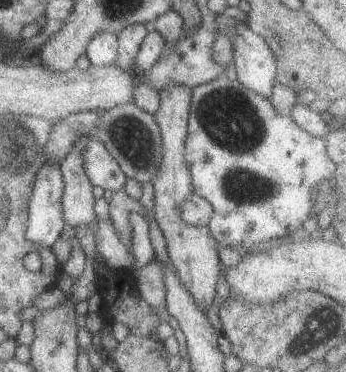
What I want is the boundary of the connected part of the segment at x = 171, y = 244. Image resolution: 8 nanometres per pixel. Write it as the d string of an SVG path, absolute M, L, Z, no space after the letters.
M169 84L157 91L158 106L152 115L160 133L160 163L158 164L157 173L151 181L153 187L152 211L154 213L152 216L164 237L166 252L171 265L174 267L180 286L191 296L195 305L205 312L211 306L211 301L213 301L215 283L219 279L219 273L221 273L223 266L216 254L218 249L216 241L209 235L206 226L190 226L180 218L181 202L192 193L189 170L184 162L183 149L184 137L186 136L186 119L190 108L190 90L184 85Z

